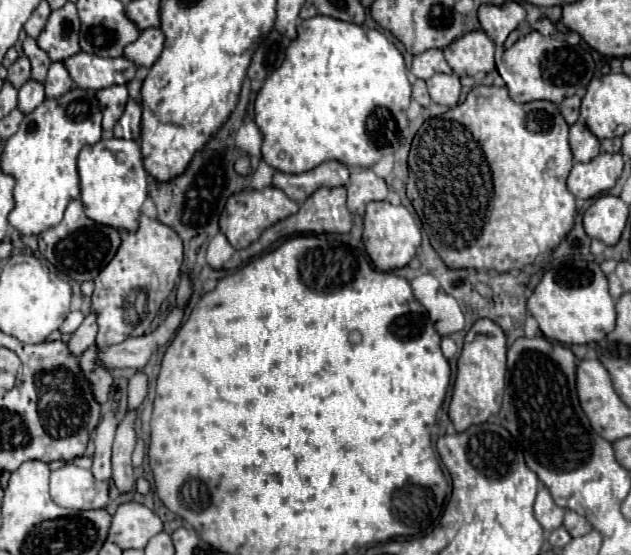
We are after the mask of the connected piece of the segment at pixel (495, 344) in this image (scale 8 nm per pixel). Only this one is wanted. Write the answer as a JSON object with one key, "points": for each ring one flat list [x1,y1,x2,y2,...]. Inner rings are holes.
{"points":[[481,318,465,336,463,352,459,356,459,370,455,378,453,398,449,404,449,418,457,432,465,432,471,426,487,422,491,416,499,414,505,390,505,354,507,338,505,332,487,318]]}

